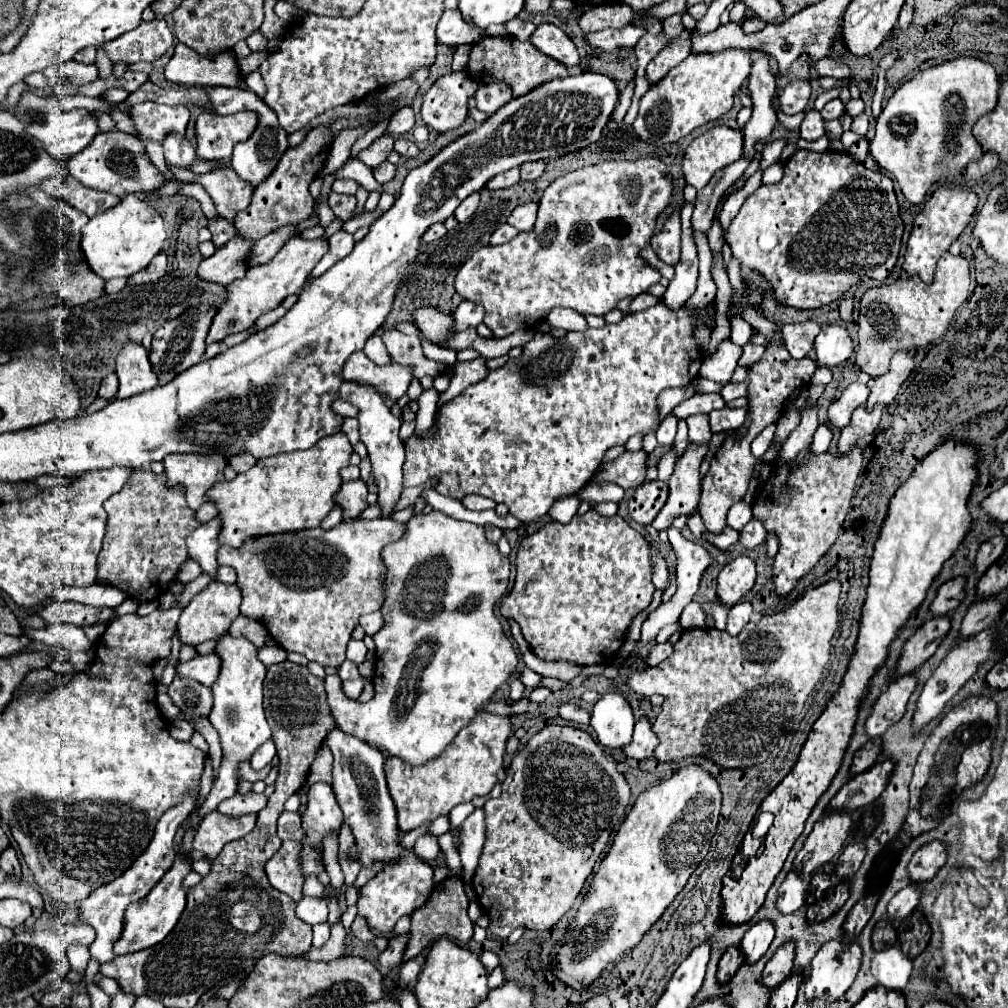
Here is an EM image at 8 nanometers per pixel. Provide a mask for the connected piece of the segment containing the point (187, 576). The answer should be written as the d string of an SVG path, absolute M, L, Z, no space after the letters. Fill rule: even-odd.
M191 558L189 562L185 562L185 566L181 566L181 572L177 574L177 578L179 578L181 582L191 582L191 580L197 578L201 572L203 572L203 570L201 570L199 562Z

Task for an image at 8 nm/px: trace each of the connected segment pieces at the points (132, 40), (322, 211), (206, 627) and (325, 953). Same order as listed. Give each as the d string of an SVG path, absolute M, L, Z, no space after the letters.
M165 20L141 22L135 30L107 42L103 48L113 62L155 62L173 46Z
M319 202L317 204L317 210L319 210L319 224L323 226L323 228L327 228L337 216L333 216L333 212L331 212L331 208L327 206L327 202Z
M211 582L205 590L201 590L181 612L181 618L177 622L177 634L179 634L179 642L181 644L189 644L189 646L197 646L205 640L217 640L221 638L231 622L241 614L239 612L241 606L241 590L235 584L223 584L223 582Z
M339 920L337 924L331 926L331 938L327 940L327 944L321 946L321 948L311 948L305 958L307 960L335 960L335 958L341 958L343 950L347 948L345 946L345 936L347 936L347 932L345 932L345 928Z

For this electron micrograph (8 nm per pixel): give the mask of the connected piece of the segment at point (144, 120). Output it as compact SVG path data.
M137 104L133 106L133 122L135 128L151 140L161 142L165 134L177 132L185 134L187 122L189 122L189 110L187 106L163 106L163 104Z

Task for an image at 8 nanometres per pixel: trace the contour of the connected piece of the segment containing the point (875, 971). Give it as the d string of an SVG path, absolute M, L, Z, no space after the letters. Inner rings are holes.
M897 946L879 950L877 960L871 962L871 974L877 978L877 984L891 990L905 988L905 984L911 978L911 970L911 958L907 958Z

